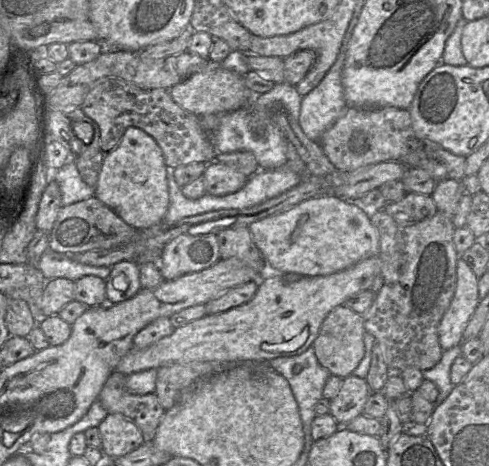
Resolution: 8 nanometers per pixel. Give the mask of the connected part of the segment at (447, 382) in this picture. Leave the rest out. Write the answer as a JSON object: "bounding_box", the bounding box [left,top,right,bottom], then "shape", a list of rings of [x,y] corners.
{"bounding_box":[422,344,462,408],"shape":[[[462,344],[443,351],[441,360],[431,369],[422,371],[424,380],[433,382],[439,391],[434,402],[435,408],[451,394],[454,385],[451,383],[450,370],[454,360],[462,354]]]}

